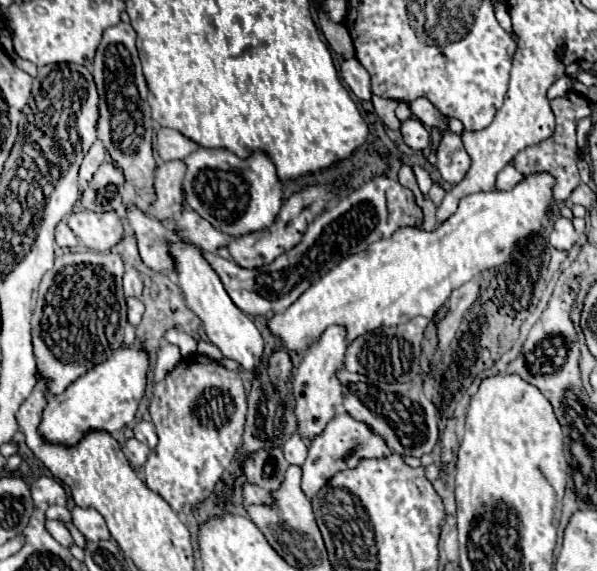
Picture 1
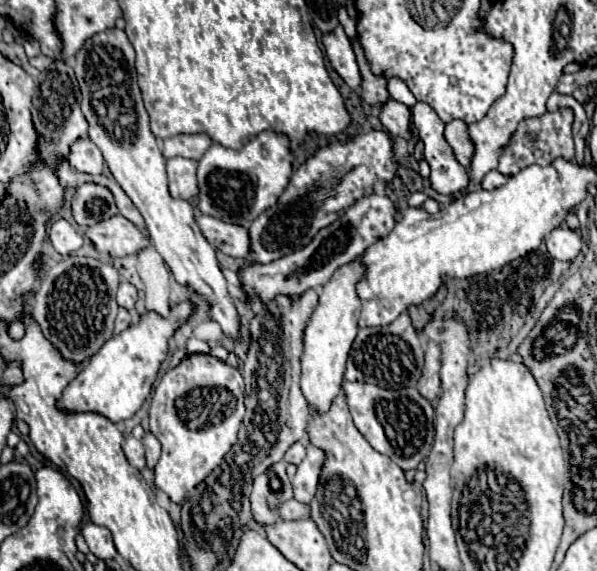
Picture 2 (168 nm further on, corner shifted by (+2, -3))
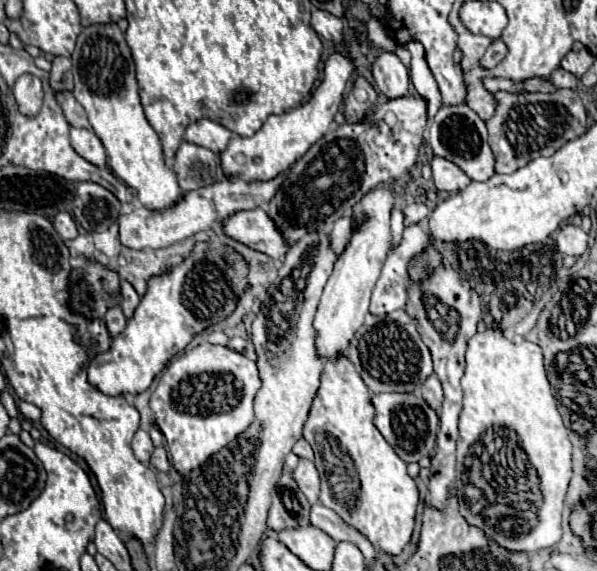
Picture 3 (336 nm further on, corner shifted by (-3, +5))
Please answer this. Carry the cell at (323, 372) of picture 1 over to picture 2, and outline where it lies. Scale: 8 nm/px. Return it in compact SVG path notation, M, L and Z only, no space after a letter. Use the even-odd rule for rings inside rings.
M359 260L337 268L329 284L323 286L319 294L319 304L305 328L305 348L301 356L301 392L315 414L325 414L333 398L341 392L345 362L351 350L351 344L357 336L357 320L361 302L355 294L355 282L361 278L363 268Z

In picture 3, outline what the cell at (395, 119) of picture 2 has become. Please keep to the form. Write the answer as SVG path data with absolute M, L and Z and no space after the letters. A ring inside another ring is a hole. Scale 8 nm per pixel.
M380 52L372 62L376 88L386 98L400 98L408 94L408 68L394 52Z

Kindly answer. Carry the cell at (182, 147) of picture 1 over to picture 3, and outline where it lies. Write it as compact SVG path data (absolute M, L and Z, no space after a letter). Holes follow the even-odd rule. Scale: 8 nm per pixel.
M202 118L202 120L196 120L194 124L190 124L184 134L184 140L204 146L216 154L220 154L226 148L230 138L232 138L232 132L228 128L224 128L222 124L218 124L214 120L208 120L208 118Z

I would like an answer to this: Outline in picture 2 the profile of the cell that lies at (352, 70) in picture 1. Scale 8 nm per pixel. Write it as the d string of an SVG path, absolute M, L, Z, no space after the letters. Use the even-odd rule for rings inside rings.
M339 24L331 34L323 34L323 44L325 44L325 54L331 66L335 68L335 72L345 80L349 88L357 90L363 78L359 74L359 64L357 64L353 46L343 32L343 26Z

